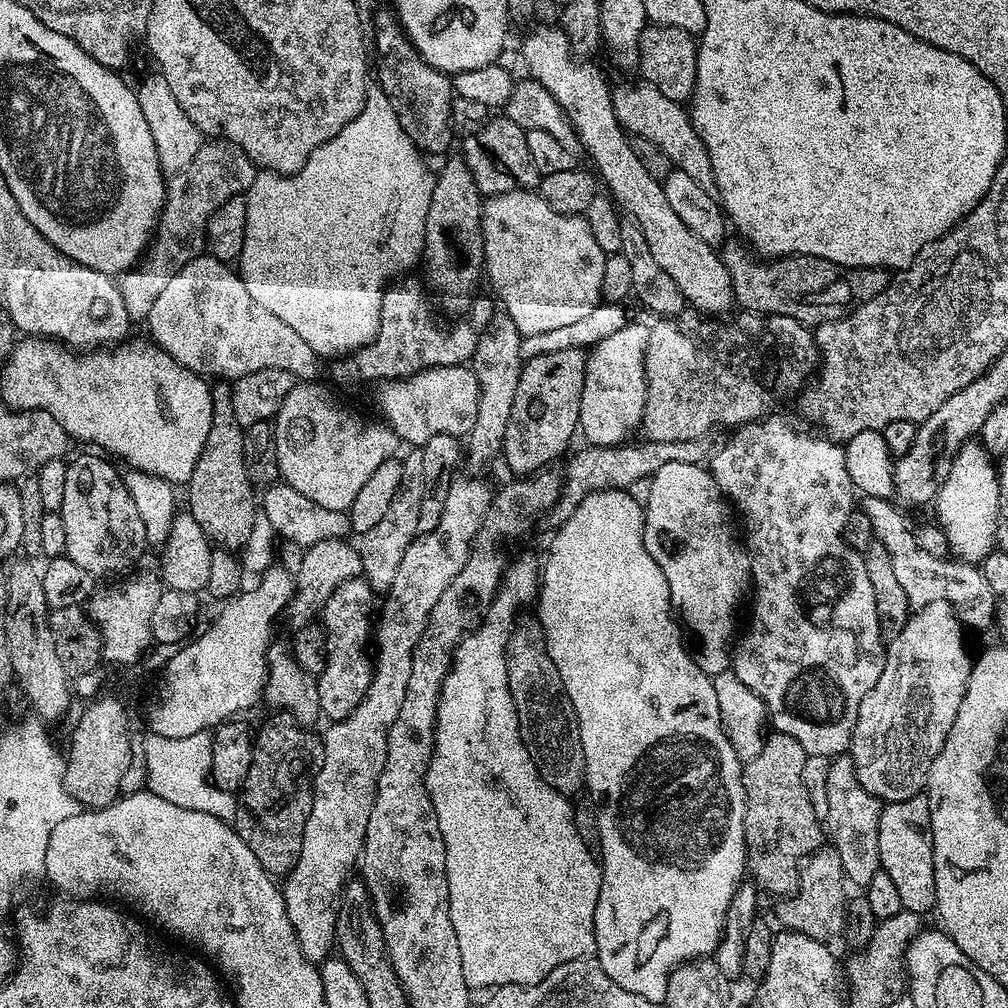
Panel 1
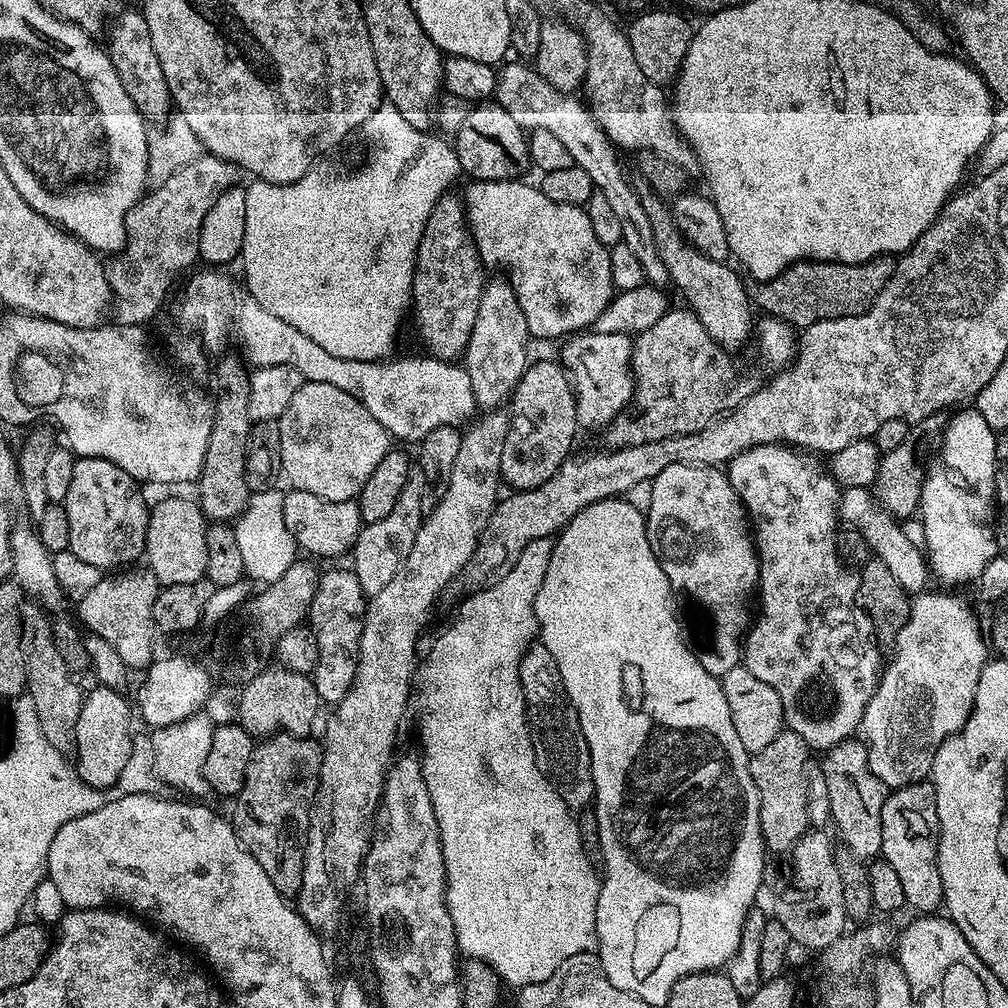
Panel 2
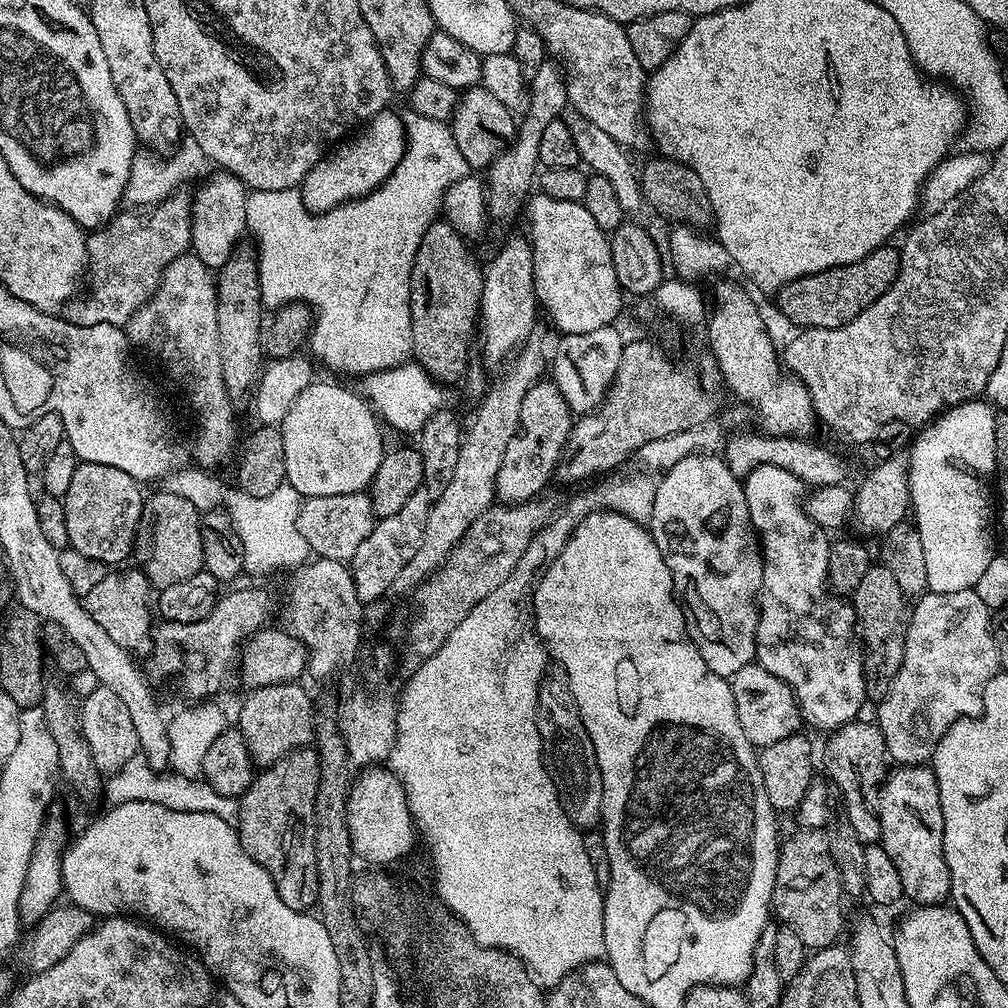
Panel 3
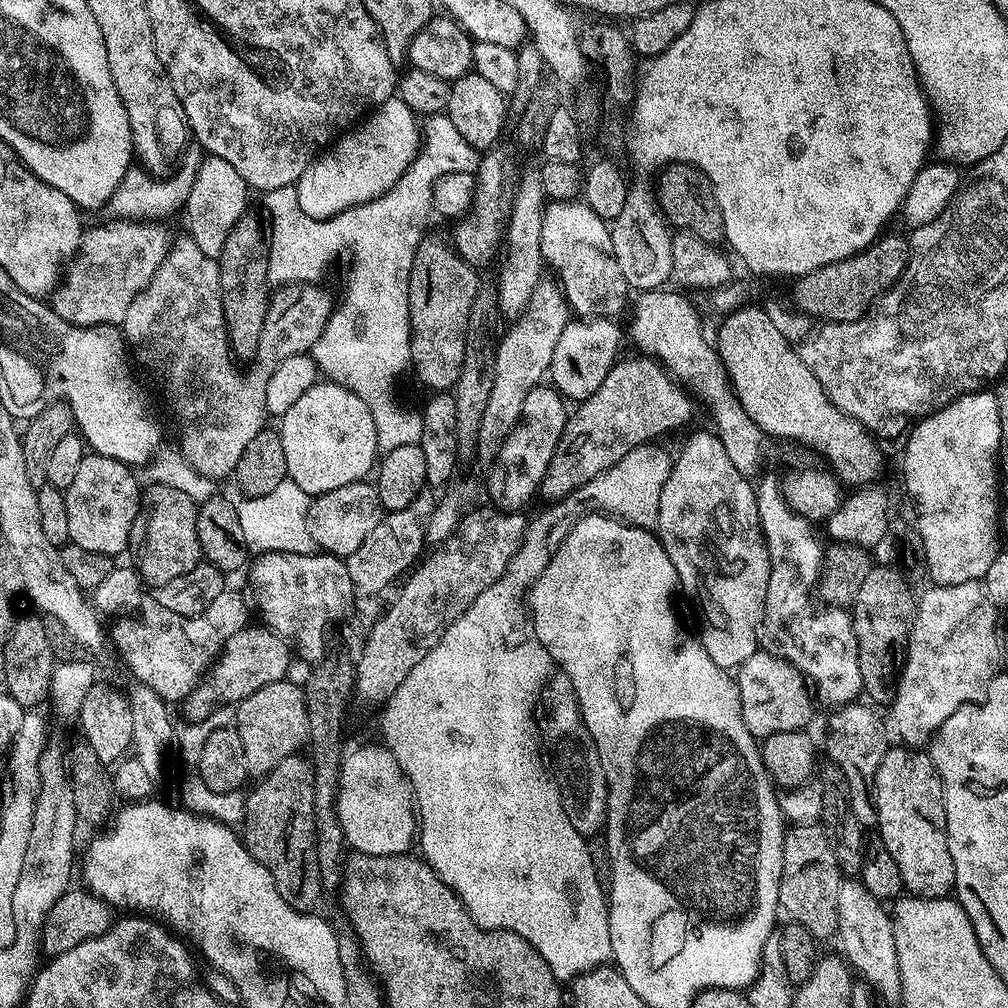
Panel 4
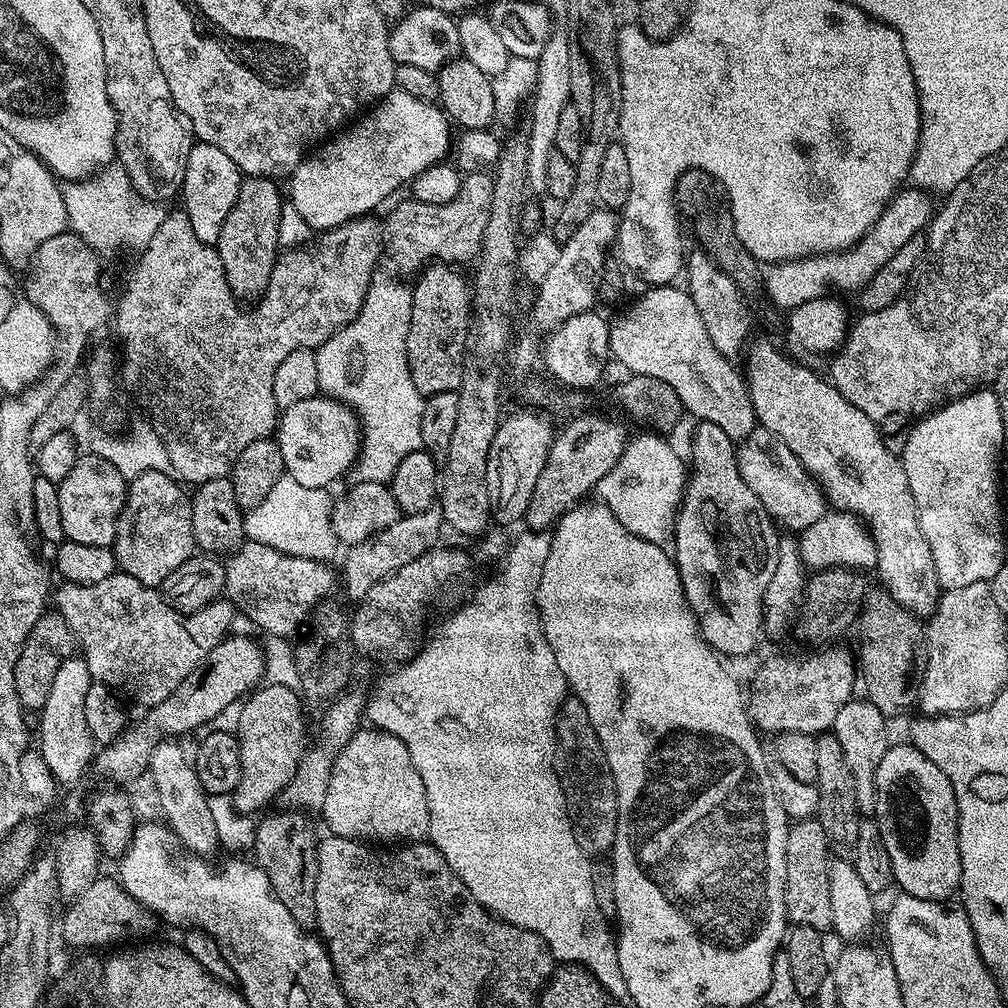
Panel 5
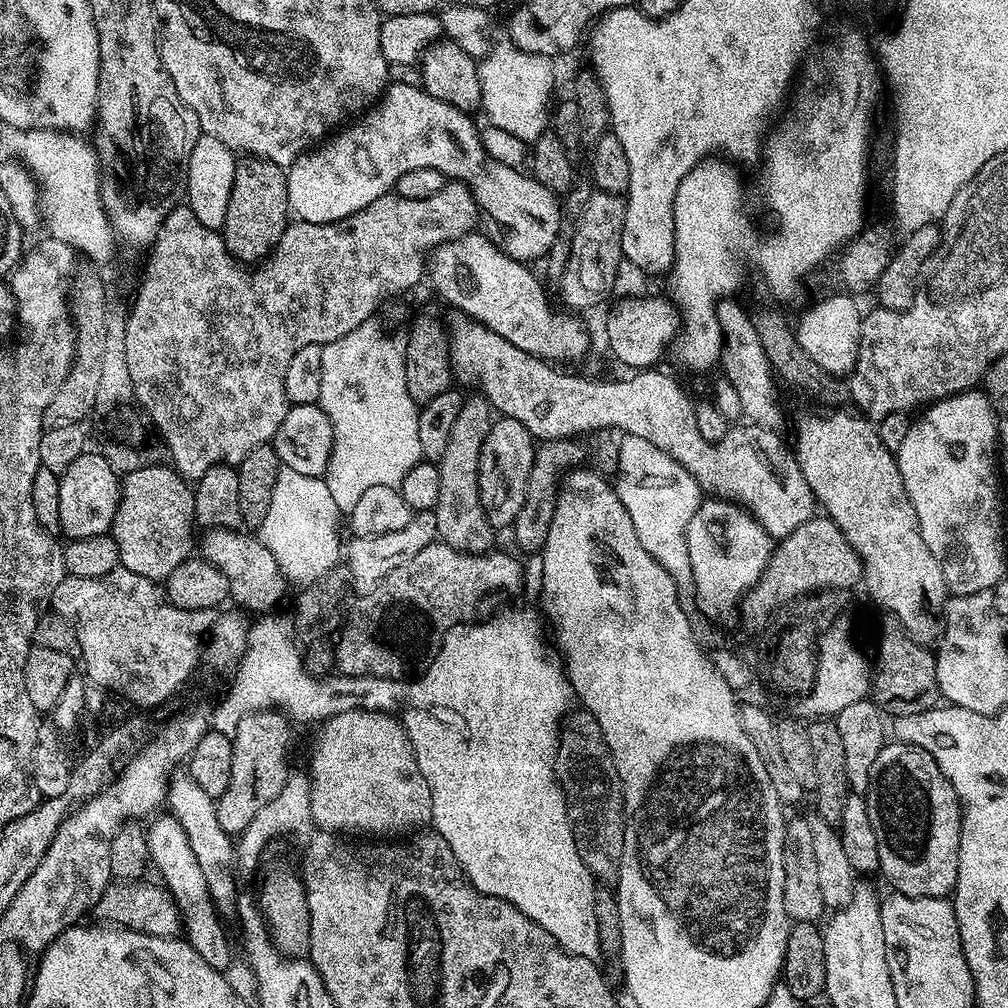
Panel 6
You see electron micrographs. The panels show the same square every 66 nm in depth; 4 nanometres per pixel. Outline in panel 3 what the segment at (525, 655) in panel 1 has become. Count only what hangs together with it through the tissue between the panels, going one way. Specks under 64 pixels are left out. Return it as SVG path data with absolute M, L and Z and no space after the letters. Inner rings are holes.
M552 666L547 669L546 676L540 682L540 701L536 703L536 725L544 766L560 791L560 801L570 822L581 830L592 830L601 823L602 810L602 774L598 770L594 742L590 742L590 734L586 734L586 726L566 679L566 670Z

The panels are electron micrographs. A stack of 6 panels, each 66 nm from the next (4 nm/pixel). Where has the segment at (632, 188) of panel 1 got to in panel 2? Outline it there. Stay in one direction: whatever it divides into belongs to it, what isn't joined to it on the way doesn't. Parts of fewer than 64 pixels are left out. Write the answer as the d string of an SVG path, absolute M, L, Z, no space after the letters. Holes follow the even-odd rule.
M644 194L641 195L640 202L646 210L646 218L650 218L656 249L668 271L671 287L680 288L688 303L685 305L700 319L702 326L706 326L714 342L729 350L736 350L739 344L747 345L754 328L754 308L750 303L750 292L744 289L744 284L740 281L741 273L731 263L706 258L706 254L688 243L676 227L673 209L669 205L667 208L664 205L667 203L661 197Z

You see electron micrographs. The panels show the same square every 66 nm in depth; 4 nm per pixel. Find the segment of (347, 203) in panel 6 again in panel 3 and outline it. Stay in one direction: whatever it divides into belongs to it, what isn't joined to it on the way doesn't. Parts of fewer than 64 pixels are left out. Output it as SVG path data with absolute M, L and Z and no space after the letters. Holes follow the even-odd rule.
M392 110L379 112L351 138L337 143L304 175L304 182L298 189L304 205L312 212L329 212L349 200L369 196L375 188L388 180L392 171L400 165L405 147L405 121L399 120Z

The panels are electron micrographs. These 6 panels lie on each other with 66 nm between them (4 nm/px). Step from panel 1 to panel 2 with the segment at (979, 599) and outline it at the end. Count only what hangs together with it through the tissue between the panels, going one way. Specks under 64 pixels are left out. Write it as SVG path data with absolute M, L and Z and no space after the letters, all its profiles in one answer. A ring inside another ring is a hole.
M867 487L844 488L840 493L840 507L838 509L838 520L841 525L859 529L863 538L868 543L868 551L873 557L886 566L898 578L898 586L902 586L909 594L920 594L929 587L930 569L925 553L921 545L916 544L903 532L901 521L876 501L875 495Z

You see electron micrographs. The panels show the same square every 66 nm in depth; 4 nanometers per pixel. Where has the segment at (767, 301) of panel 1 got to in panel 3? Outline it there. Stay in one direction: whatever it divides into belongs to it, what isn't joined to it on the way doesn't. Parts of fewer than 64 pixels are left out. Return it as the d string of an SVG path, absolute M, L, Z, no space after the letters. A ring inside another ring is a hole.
M885 246L874 250L870 254L866 254L866 258L862 258L853 264L847 264L844 268L827 268L821 272L814 274L806 274L802 278L792 280L784 285L775 293L774 299L780 307L780 312L788 320L793 320L794 323L800 324L801 329L805 328L837 328L843 324L850 323L854 318L858 318L865 310L872 305L878 298L882 298L882 294L886 294L888 285L892 284L898 278L898 270L900 269L900 254L899 251L892 246ZM875 260L884 260L884 281L877 286L872 292L872 263Z

